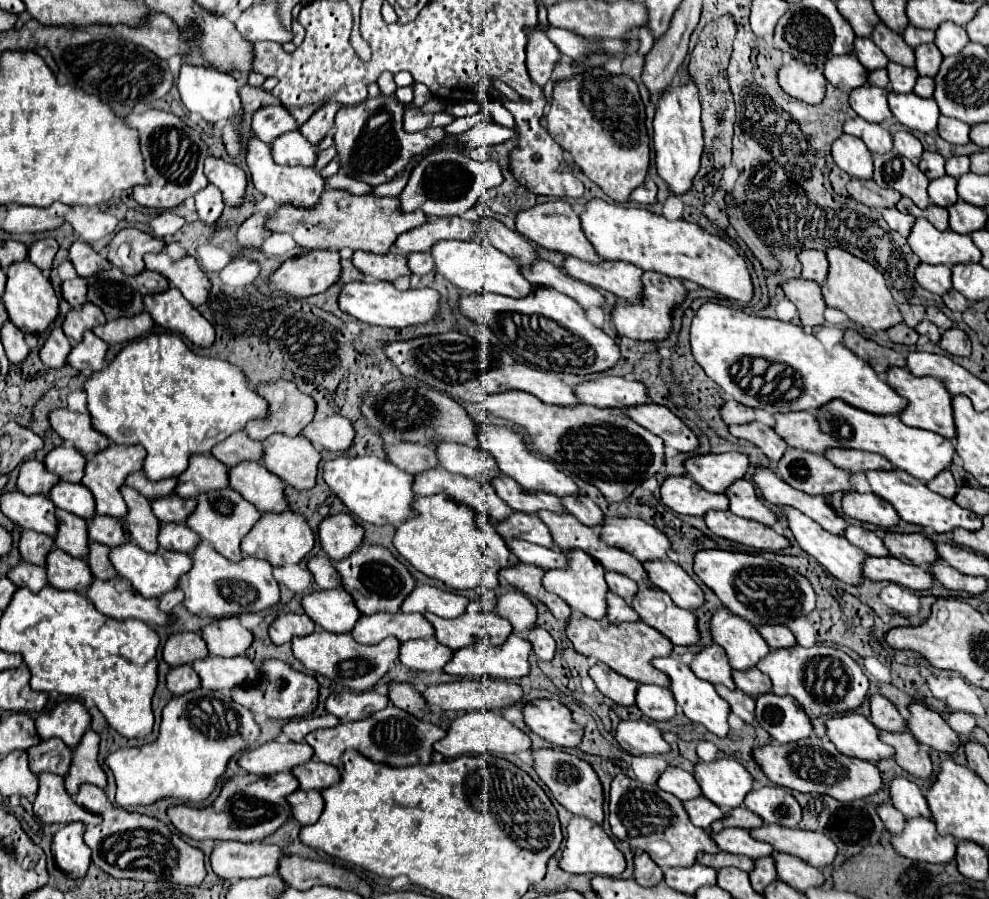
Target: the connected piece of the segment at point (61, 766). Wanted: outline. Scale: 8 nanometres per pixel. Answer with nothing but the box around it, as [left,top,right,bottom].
[29,737,71,775]

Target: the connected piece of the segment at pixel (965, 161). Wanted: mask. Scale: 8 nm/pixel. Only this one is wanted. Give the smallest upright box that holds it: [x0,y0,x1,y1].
[945,157,969,177]

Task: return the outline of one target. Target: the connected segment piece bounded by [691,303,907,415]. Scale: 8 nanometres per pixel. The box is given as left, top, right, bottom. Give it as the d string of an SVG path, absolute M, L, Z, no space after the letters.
M705 303L695 313L691 325L691 351L697 363L707 373L707 377L711 377L719 387L723 387L725 393L735 395L739 403L751 407L775 407L775 405L759 405L757 397L749 397L731 379L733 363L741 361L743 357L749 359L761 357L771 363L781 363L791 367L797 375L801 375L803 391L797 399L789 401L791 411L821 409L825 407L825 403L831 403L833 399L841 399L851 407L857 407L873 415L899 415L907 407L907 399L903 399L895 389L891 389L885 381L881 381L879 375L873 371L873 367L869 367L869 363L851 353L845 345L825 349L815 335L803 333L799 325L783 323L777 319L753 317L725 305Z

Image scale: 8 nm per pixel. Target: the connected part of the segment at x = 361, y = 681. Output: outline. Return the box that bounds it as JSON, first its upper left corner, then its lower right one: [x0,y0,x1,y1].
[291,631,399,691]

